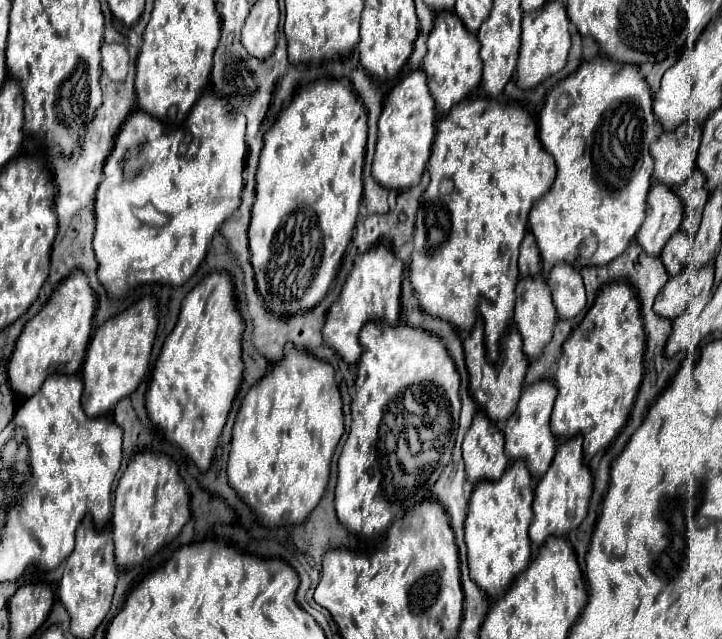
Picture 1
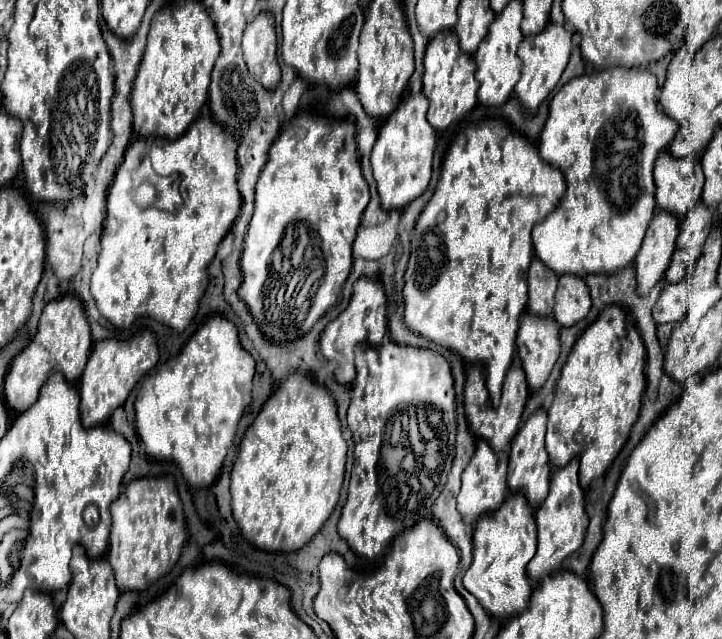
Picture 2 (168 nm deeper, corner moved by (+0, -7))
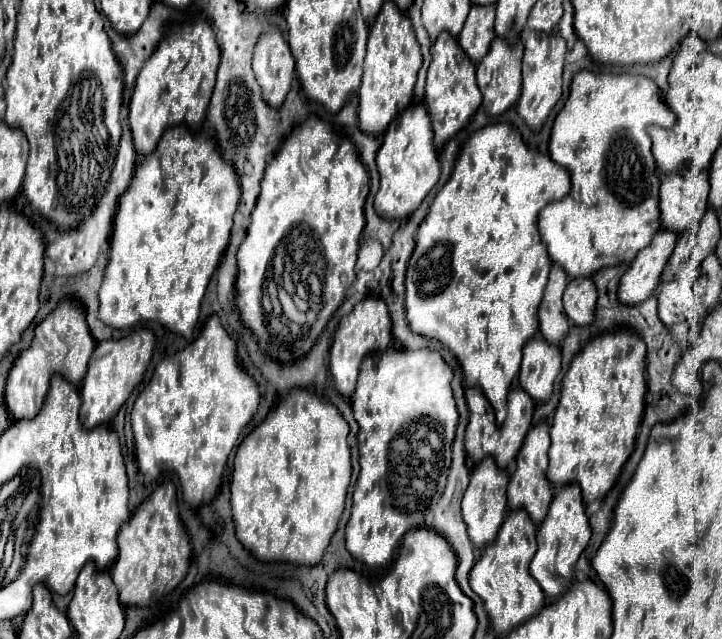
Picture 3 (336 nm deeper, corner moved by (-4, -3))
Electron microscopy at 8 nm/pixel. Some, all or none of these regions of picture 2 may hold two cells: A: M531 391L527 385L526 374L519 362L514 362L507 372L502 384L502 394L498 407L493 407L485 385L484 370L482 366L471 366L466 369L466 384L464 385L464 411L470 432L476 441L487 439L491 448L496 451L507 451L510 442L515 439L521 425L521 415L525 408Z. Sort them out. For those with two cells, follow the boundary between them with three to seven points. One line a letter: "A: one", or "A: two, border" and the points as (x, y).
A: one

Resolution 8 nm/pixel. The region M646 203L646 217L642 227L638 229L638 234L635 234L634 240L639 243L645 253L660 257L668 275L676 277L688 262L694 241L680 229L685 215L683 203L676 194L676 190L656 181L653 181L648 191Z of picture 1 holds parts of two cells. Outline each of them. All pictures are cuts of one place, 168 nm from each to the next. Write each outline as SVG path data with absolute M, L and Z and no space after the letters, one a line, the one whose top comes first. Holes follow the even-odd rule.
M653 181L647 194L646 217L634 240L649 255L658 256L670 237L680 228L685 215L676 190Z
M679 229L667 241L658 257L663 262L668 275L676 277L683 271L683 266L689 260L693 241L682 229Z

